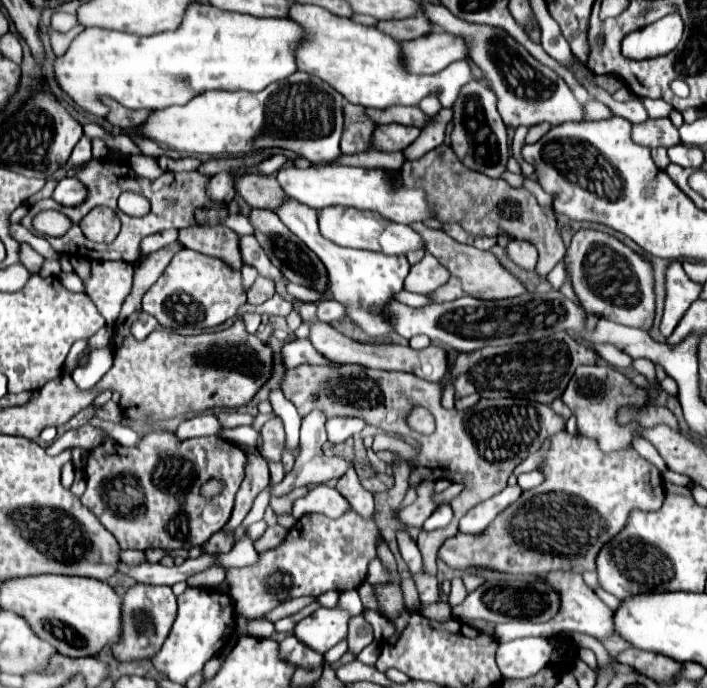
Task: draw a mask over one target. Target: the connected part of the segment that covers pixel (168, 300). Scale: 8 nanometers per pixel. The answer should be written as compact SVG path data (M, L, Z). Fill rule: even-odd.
M190 248L174 254L160 280L144 294L142 310L154 316L164 328L212 328L234 318L238 308L246 304L242 274L222 258L204 256Z

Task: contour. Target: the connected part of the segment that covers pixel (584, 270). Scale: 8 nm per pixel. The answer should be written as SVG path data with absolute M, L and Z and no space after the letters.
M578 230L566 252L566 270L570 272L574 292L582 308L616 324L650 330L654 324L654 278L652 266L638 252L622 244L618 238L596 232Z

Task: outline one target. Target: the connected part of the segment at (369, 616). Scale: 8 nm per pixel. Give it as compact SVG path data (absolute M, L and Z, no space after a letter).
M373 610L364 611L365 619L372 625L374 638L378 641L386 641L396 634L396 628L392 622Z

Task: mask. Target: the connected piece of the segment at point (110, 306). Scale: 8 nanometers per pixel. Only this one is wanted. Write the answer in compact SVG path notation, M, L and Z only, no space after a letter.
M92 262L92 272L84 280L84 292L104 316L108 326L114 326L122 304L132 292L134 268L122 262Z

